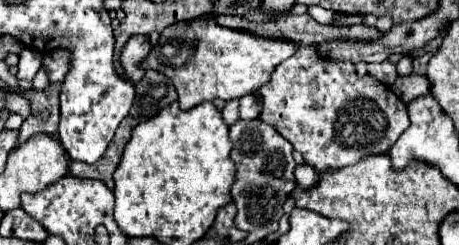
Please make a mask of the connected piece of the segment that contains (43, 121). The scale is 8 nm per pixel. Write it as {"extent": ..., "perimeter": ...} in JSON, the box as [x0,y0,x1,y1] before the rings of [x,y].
{"extent":[19,84,61,143],"perimeter":[[[49,84],[43,91],[23,91],[25,95],[29,95],[31,105],[33,105],[33,113],[31,117],[25,119],[25,123],[21,125],[21,135],[19,135],[19,143],[27,141],[33,135],[39,133],[53,133],[57,135],[57,125],[60,120],[60,101],[59,95],[61,91],[61,84]]]}

